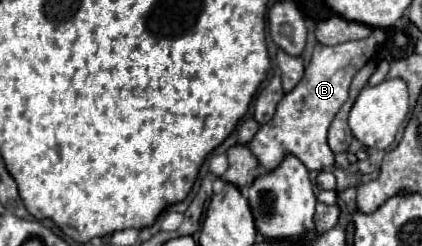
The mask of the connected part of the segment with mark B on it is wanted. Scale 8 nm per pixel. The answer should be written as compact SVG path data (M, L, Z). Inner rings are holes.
M373 29L373 33L361 41L347 41L333 47L321 43L315 45L311 63L307 65L301 83L279 101L275 117L269 123L261 125L261 129L249 143L251 153L259 159L259 165L263 165L265 171L273 171L275 167L279 167L285 155L295 155L309 171L323 171L335 165L335 155L327 145L327 129L339 107L349 97L351 79L367 61L375 57L385 41L385 29Z

